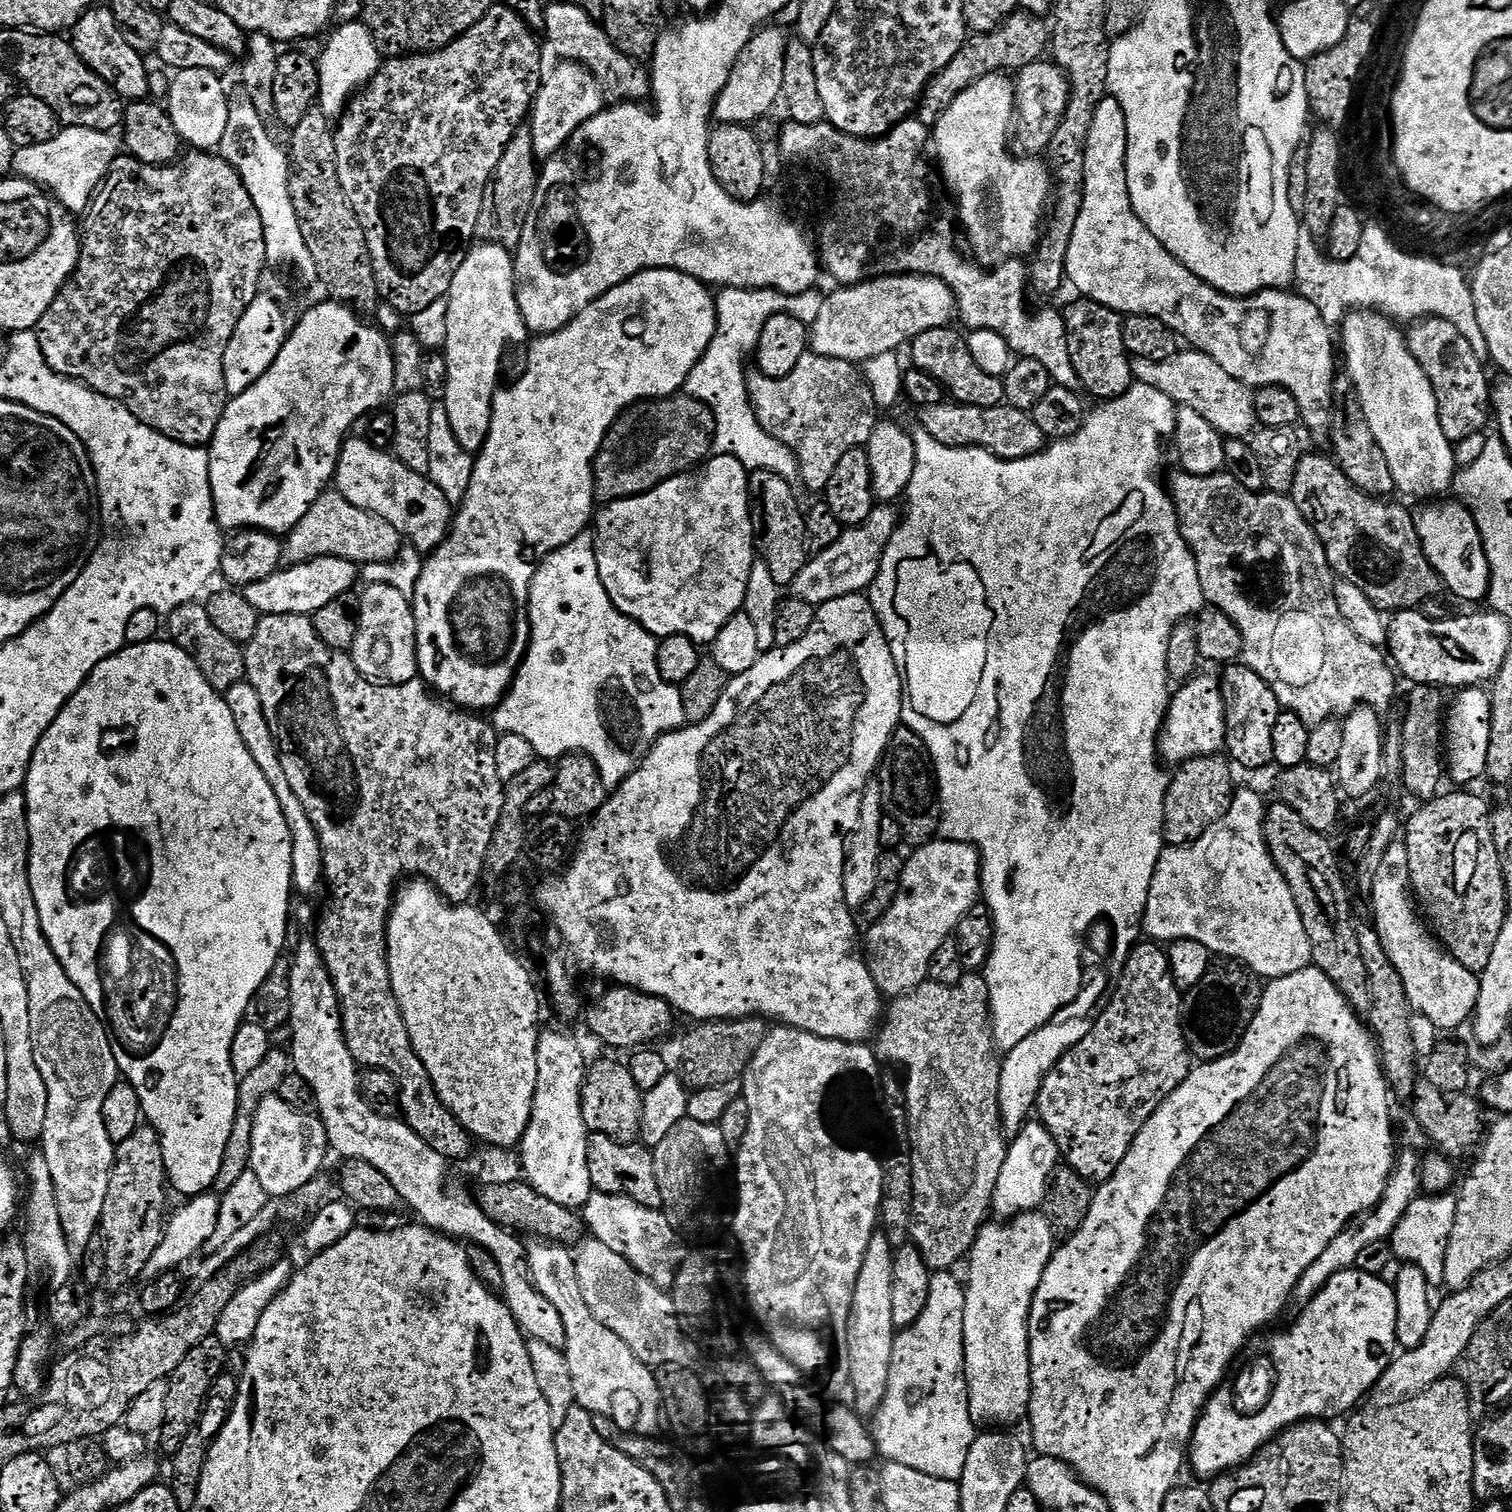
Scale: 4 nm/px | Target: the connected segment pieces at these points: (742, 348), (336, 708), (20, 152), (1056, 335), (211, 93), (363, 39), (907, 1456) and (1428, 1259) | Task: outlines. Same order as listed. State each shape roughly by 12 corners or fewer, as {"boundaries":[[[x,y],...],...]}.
{"boundaries":[[[729,288],[683,391],[712,411],[715,455],[795,477],[756,420],[744,355],[779,312],[811,326],[819,291]],[[307,616],[244,674],[316,827],[314,939],[357,1065],[411,1060],[405,878],[464,906],[504,800],[487,719],[369,680]],[[63,127],[17,149],[13,171],[85,213],[119,137]],[[1027,265],[972,272],[956,298],[971,331],[998,333],[1064,390],[1079,385],[1063,315],[1028,316]],[[210,69],[172,77],[166,111],[181,141],[219,149],[230,96]],[[362,22],[344,24],[318,56],[318,107],[332,118],[380,71]],[[931,1273],[874,1413],[885,1461],[959,1481],[978,1435],[965,1285]],[[1456,1196],[1415,1199],[1390,1237],[1393,1257],[1444,1284]]]}

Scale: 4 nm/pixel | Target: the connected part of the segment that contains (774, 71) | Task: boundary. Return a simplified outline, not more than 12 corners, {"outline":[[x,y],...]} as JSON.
{"outline":[[757,31],[713,108],[749,125],[779,101],[788,38]]}

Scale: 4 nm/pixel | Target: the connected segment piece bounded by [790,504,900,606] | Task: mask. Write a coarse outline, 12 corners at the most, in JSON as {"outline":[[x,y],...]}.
{"outline":[[890,504],[843,529],[792,585],[805,605],[867,591],[900,521]]}

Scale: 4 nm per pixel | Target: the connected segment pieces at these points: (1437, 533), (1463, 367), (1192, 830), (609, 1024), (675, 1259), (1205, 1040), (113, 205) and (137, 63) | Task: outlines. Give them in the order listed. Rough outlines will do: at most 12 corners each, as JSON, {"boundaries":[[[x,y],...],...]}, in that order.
{"boundaries":[[[1463,503],[1412,512],[1430,566],[1460,600],[1488,594],[1488,555]],[[1424,318],[1406,343],[1436,395],[1442,434],[1485,431],[1490,383],[1450,321]],[[1196,756],[1171,773],[1164,843],[1190,844],[1226,814],[1229,761]],[[612,986],[583,1013],[612,1048],[652,1046],[673,1031],[662,998]],[[594,1190],[587,1231],[656,1288],[686,1249],[661,1209]],[[1239,962],[1183,993],[1178,1023],[1197,1061],[1236,1049],[1260,1004]],[[152,206],[82,220],[44,361],[180,444],[230,399],[258,291],[224,248],[166,264]],[[108,6],[71,25],[80,61],[121,101],[147,101],[145,57]]]}

